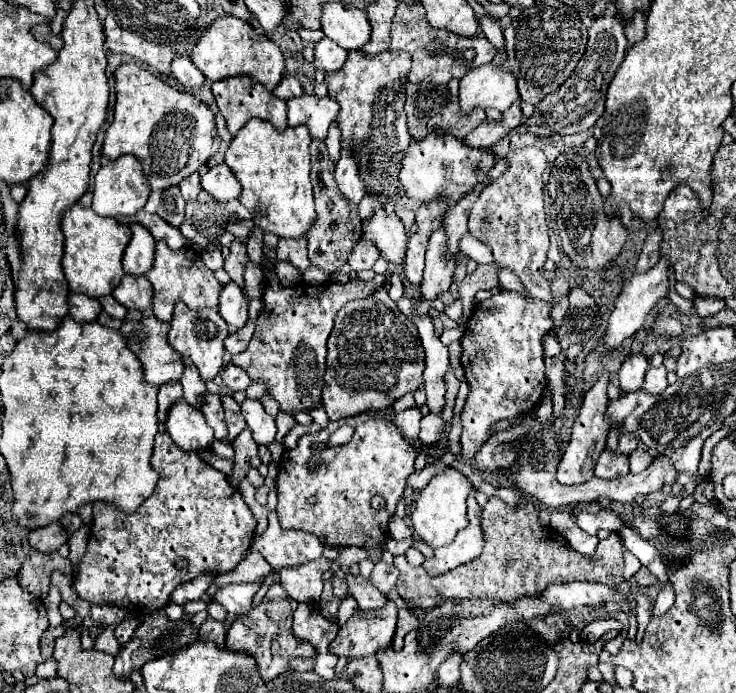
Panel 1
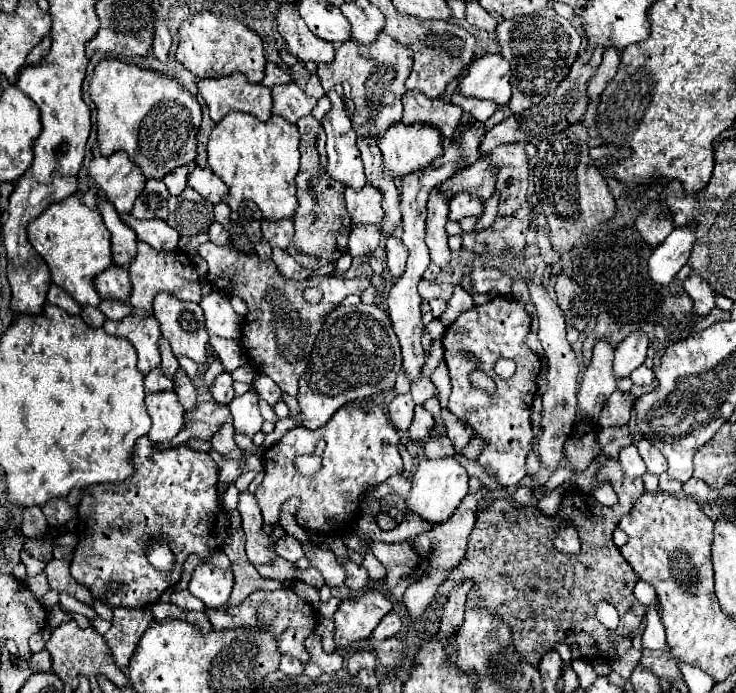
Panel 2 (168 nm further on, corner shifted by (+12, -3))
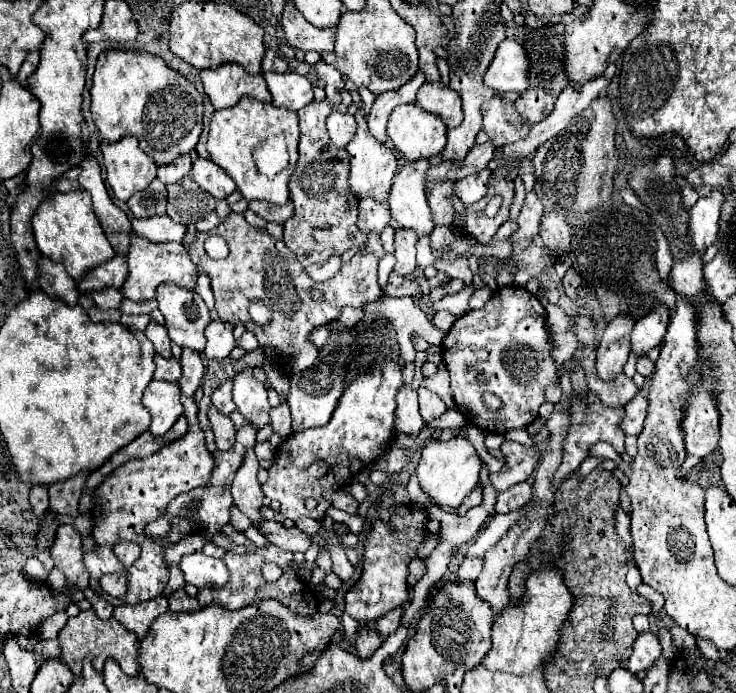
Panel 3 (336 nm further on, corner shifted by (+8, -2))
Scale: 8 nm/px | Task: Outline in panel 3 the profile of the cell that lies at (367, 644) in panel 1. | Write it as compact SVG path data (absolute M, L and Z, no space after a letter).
M410 507L408 515L392 513L390 521L376 521L372 523L366 545L364 545L364 557L362 557L362 577L356 581L356 585L346 593L346 613L358 621L360 625L376 621L384 617L388 611L402 607L408 603L410 595L406 589L406 575L408 575L408 563L416 557L416 547L420 545L424 537L424 525L428 521L428 515L420 507Z

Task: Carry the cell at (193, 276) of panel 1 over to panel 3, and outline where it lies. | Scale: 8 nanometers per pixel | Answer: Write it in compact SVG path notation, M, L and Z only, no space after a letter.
M132 233L130 237L130 251L128 251L128 279L122 287L122 293L132 299L132 301L146 301L146 299L154 299L156 295L156 287L160 283L174 283L180 285L188 291L192 291L196 287L196 279L198 279L198 271L196 265L190 261L190 253L186 251L186 247L182 243L168 243L168 245L154 245L150 241L144 241L142 237L136 237Z

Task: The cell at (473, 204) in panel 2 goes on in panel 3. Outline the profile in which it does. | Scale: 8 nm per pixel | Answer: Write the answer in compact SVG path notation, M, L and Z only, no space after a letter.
M482 169L476 175L468 175L460 181L456 181L456 195L460 197L460 201L464 205L478 203L486 195L486 191L488 191L488 173L492 173L492 171Z

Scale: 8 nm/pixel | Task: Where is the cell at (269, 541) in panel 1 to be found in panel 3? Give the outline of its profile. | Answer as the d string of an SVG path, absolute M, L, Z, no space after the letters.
M248 449L244 465L238 469L232 481L232 497L236 507L250 517L254 527L258 527L264 521L260 513L260 509L264 507L264 493L260 489L256 473L258 473L258 457L254 455L252 449Z

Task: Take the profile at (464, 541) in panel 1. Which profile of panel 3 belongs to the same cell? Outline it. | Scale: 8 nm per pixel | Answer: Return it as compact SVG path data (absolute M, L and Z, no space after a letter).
M504 441L500 451L506 455L506 465L500 473L490 475L490 483L496 489L496 493L506 491L508 487L520 481L526 481L532 475L534 465L538 461L538 453L534 447L522 447L514 441Z

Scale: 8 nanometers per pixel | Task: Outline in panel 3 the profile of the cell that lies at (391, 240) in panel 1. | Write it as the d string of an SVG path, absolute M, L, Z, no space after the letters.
M356 111L354 117L356 117L356 123L358 123L358 131L356 131L356 137L352 139L352 145L346 147L346 151L350 153L350 191L360 199L370 197L374 201L386 203L388 201L388 193L392 189L392 179L396 175L396 169L398 169L398 159L396 159L392 147L380 145L368 133L364 111Z

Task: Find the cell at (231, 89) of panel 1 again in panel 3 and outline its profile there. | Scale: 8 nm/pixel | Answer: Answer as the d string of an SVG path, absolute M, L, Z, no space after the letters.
M236 63L220 65L220 69L204 69L200 71L200 79L214 109L234 107L244 97L270 103L270 91L264 77L248 75L248 71L240 69Z

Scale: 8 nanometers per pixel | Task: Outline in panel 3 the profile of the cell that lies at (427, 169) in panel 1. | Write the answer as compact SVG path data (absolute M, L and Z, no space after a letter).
M398 105L388 119L388 137L406 161L436 157L446 147L446 127L440 117L410 105Z

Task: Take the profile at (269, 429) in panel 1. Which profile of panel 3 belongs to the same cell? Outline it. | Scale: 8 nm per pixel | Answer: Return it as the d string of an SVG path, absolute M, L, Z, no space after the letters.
M244 369L234 377L234 403L250 425L262 429L270 425L270 405L264 383L258 383L252 369Z

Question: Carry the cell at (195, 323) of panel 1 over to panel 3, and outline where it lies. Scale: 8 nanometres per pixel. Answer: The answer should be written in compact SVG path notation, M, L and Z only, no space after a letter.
M160 285L156 291L158 309L166 319L166 331L178 347L190 347L198 353L206 347L204 327L210 321L210 309L196 291L180 289L178 285Z

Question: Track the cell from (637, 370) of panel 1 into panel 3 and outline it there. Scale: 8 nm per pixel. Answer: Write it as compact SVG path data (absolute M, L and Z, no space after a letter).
M658 305L652 313L648 313L646 317L642 317L630 335L630 343L632 343L632 353L636 357L644 357L650 349L658 347L666 327L668 327L668 309L664 305Z

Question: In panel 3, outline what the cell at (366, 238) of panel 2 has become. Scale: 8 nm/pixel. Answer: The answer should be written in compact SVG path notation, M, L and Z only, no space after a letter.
M360 201L360 213L358 213L358 229L366 235L380 233L390 221L388 205L380 205L378 201Z

